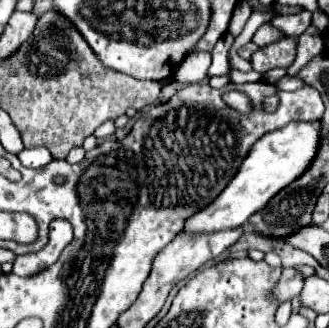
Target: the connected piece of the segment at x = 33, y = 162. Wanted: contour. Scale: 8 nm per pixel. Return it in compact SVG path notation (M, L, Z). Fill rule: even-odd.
M31 147L31 149L23 149L23 151L19 153L19 159L21 159L21 163L23 163L25 167L33 167L33 169L43 167L43 165L47 165L49 161L53 161L51 153L49 153L45 147Z

